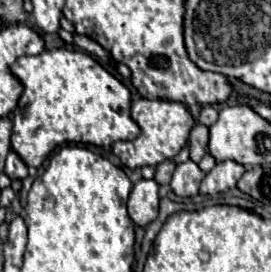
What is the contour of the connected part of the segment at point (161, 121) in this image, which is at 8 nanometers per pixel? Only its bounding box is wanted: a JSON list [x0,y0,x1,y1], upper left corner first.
[112,98,194,168]

